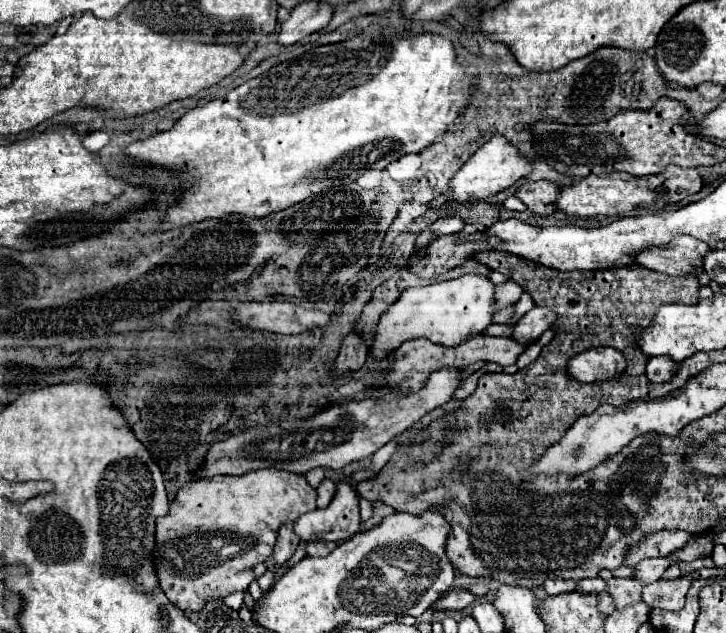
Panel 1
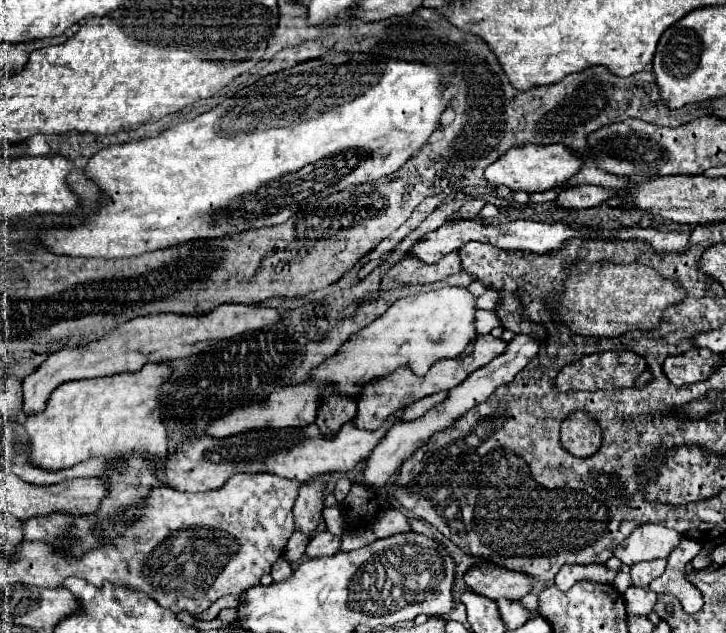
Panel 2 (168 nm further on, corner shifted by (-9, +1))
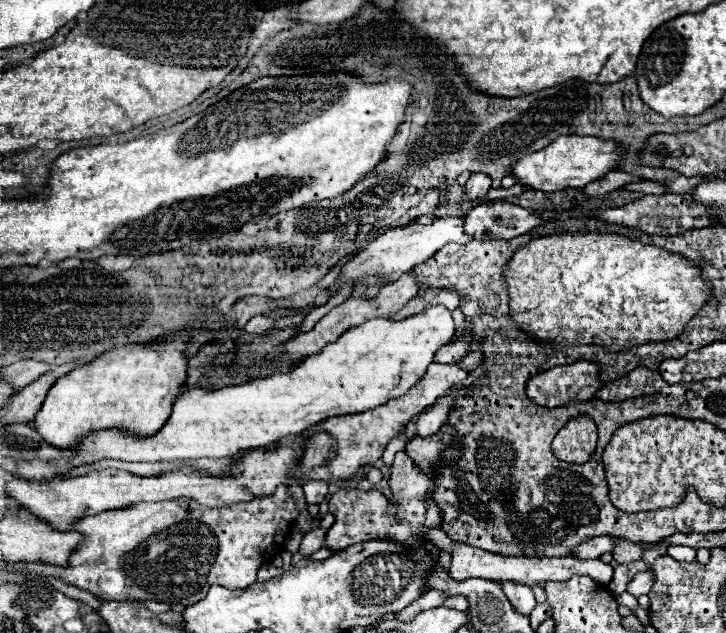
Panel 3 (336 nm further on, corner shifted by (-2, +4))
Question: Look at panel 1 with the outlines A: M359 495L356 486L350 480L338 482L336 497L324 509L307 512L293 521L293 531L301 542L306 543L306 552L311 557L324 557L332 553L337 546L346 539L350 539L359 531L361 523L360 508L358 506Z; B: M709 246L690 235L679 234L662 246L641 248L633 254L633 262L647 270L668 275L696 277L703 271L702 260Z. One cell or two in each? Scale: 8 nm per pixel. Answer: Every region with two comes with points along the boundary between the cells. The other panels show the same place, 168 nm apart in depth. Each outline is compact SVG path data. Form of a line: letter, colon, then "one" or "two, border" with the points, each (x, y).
A: two, border (337, 542), (319, 539), (306, 543)
B: one

